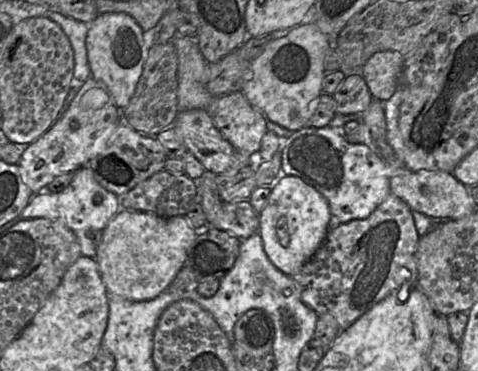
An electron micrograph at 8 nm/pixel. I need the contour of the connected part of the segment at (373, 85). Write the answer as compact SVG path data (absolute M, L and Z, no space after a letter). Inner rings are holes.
M396 51L373 54L360 69L373 99L385 102L399 87L404 57Z

